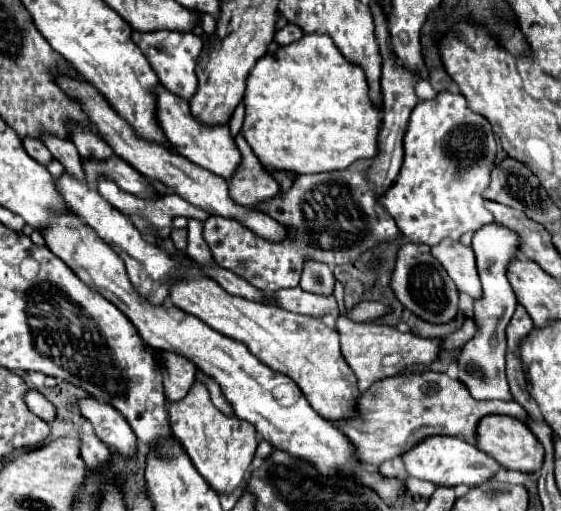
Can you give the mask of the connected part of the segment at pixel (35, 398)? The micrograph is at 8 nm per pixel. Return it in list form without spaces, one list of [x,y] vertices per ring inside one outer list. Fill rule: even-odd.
[[[28,390],[24,396],[26,406],[30,408],[30,412],[34,412],[36,416],[40,416],[44,422],[52,422],[54,418],[54,406],[36,390]]]

